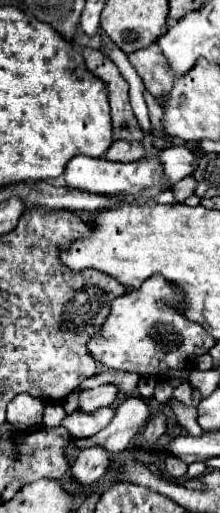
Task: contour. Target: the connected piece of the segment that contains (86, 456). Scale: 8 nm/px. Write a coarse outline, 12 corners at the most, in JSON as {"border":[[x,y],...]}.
{"border":[[96,445],[78,453],[72,477],[82,485],[98,481],[110,453]]}

